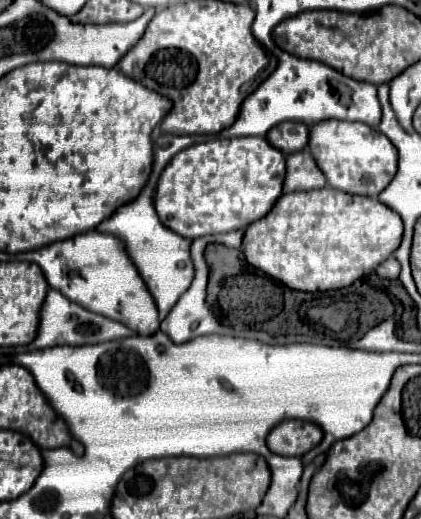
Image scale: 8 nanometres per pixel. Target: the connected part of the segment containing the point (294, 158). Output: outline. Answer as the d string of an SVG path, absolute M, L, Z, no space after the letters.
M308 148L286 156L283 193L324 188L324 186L326 186L326 178L322 174L322 170L316 166Z

